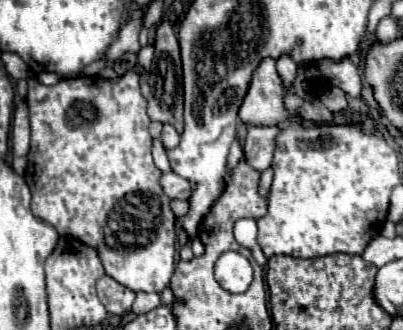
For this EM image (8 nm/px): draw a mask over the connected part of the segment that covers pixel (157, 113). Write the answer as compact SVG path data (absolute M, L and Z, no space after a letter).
M162 20L156 28L156 52L150 68L148 84L152 88L152 96L148 98L148 116L150 120L158 120L162 124L174 124L178 132L182 132L182 102L184 102L184 88L182 88L182 62L180 62L180 48L178 38L172 30L170 20Z

